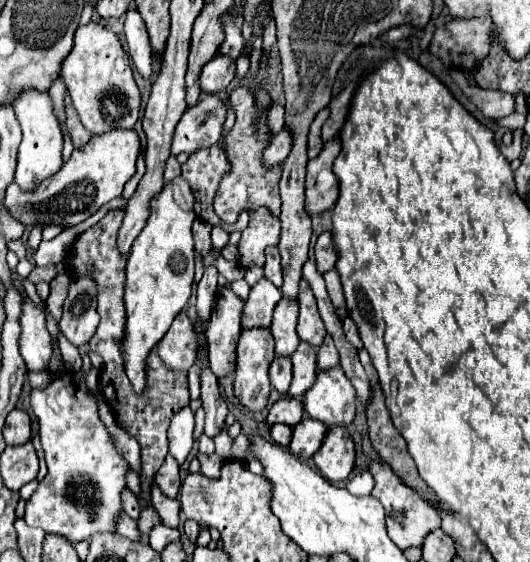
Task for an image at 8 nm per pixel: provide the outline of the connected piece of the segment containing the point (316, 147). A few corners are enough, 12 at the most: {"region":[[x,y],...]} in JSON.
{"region":[[322,108],[308,134],[308,158],[316,158],[324,148],[322,124],[330,110]]}

